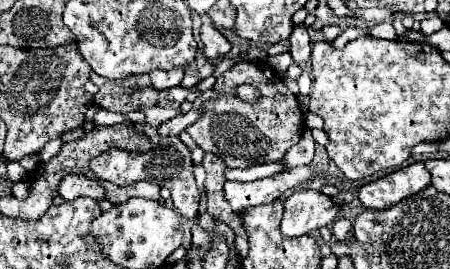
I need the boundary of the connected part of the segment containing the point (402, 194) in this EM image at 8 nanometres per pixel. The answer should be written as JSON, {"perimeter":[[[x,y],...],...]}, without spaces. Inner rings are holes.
{"perimeter":[[[413,162],[389,176],[363,184],[359,188],[359,200],[365,208],[385,210],[427,188],[427,184],[431,184],[429,170],[425,170],[423,162]]]}

